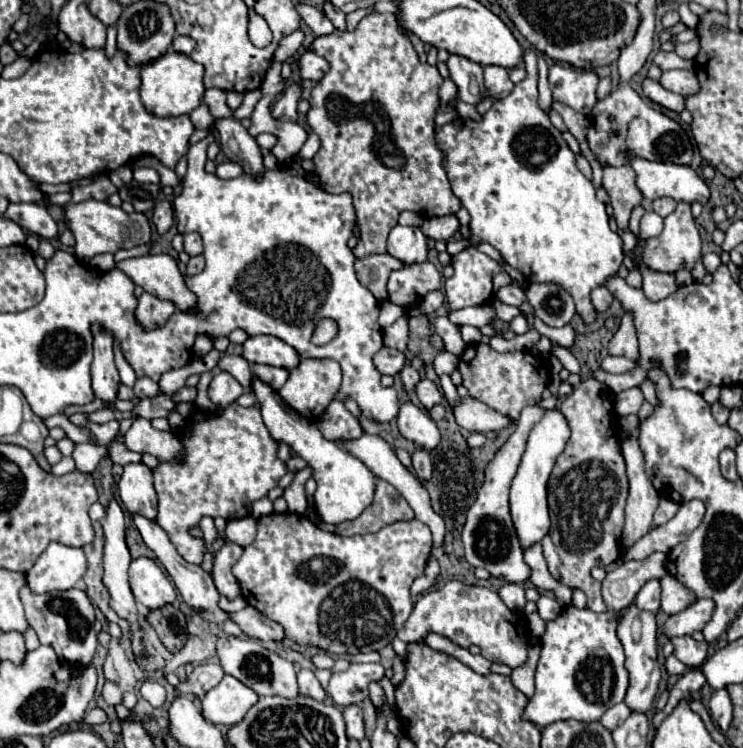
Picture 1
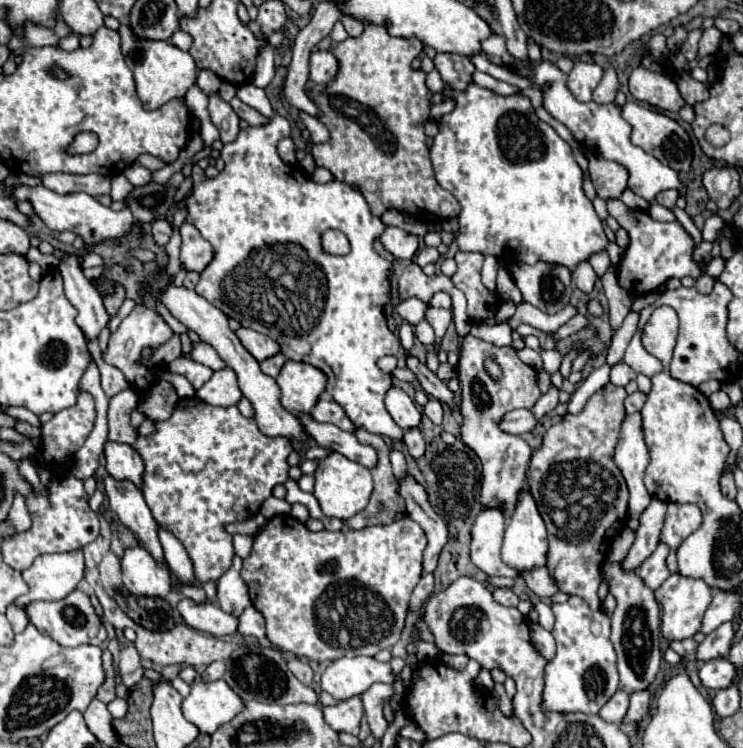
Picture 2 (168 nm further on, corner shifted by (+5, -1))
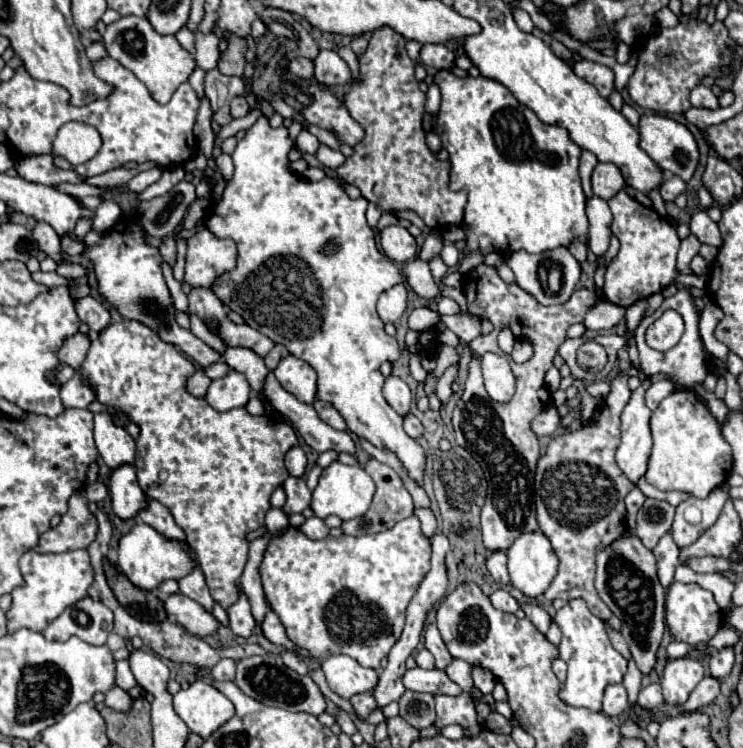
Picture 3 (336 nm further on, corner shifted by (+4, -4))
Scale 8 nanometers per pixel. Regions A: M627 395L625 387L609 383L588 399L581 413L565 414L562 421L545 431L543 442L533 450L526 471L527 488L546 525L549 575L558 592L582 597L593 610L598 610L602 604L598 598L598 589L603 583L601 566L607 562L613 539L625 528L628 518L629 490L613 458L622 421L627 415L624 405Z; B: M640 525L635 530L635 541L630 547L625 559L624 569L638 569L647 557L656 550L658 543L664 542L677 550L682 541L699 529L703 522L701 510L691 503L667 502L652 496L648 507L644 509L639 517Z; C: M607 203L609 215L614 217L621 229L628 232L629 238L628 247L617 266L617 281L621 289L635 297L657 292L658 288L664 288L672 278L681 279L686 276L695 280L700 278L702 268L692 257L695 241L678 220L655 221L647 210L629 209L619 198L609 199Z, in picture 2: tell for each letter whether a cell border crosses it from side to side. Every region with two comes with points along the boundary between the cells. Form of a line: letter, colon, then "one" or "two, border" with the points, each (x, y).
A: one
B: two, border (667, 502), (659, 535), (661, 541)
C: one

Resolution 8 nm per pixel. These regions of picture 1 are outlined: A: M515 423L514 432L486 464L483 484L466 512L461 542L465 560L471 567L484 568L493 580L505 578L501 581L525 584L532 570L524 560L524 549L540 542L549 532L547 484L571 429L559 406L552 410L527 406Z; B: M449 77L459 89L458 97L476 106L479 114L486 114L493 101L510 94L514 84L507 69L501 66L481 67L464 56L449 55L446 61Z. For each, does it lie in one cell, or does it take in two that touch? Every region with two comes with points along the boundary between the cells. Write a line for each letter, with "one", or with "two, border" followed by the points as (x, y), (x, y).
A: two, border (546, 410), (530, 429), (509, 484), (509, 512), (523, 549)
B: two, border (483, 67), (483, 84), (487, 90), (487, 96), (475, 105)

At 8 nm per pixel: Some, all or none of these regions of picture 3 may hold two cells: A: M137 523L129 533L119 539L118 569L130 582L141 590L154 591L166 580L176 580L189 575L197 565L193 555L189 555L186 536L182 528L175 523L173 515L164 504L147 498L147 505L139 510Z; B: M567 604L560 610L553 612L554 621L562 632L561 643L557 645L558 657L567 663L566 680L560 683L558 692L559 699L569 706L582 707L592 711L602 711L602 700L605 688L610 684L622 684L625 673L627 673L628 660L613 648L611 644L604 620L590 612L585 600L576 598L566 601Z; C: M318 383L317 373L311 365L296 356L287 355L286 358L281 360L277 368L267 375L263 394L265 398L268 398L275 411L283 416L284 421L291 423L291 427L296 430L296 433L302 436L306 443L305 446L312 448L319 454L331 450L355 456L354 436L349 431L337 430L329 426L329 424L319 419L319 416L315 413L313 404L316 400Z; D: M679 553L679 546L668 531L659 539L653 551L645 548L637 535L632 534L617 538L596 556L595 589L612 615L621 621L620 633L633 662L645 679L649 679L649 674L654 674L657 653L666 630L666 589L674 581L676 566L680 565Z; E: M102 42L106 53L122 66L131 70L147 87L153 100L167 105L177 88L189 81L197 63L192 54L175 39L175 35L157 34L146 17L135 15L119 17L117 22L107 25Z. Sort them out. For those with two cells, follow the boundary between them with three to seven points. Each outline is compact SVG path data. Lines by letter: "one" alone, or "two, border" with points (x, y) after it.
A: two, border (138, 521), (149, 524), (171, 540), (180, 540), (185, 543)
B: one
C: two, border (273, 371), (274, 377), (287, 391), (299, 400), (312, 405)
D: two, border (653, 551), (657, 578), (666, 588)
E: one

